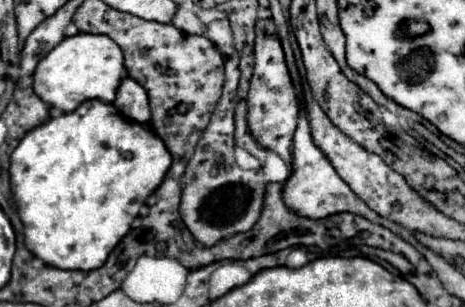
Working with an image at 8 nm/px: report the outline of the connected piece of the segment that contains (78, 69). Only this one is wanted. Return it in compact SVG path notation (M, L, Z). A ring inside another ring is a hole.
M76 34L70 38L64 38L56 48L52 48L36 66L34 72L34 92L50 106L60 108L62 112L72 112L76 110L84 100L102 100L102 102L114 102L116 88L124 76L124 60L122 60L122 50L120 46L110 40L104 34Z

